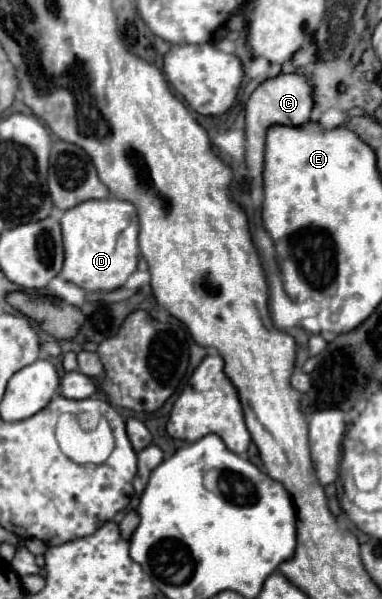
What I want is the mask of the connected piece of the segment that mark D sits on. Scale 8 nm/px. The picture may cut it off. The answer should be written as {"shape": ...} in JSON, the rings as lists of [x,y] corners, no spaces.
{"shape":[[[87,200],[61,216],[65,264],[61,278],[83,290],[115,290],[137,270],[139,220],[135,206],[125,200]]]}

